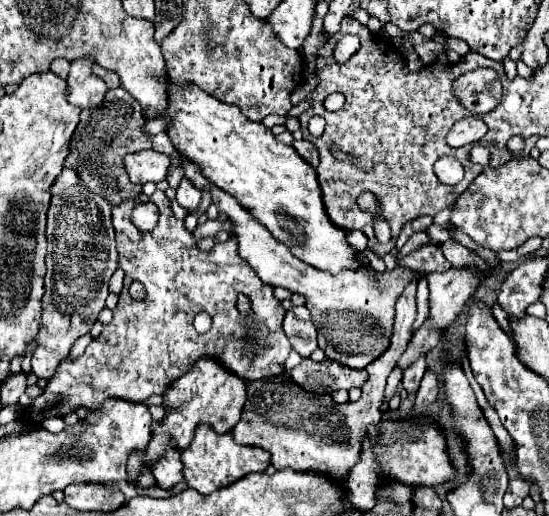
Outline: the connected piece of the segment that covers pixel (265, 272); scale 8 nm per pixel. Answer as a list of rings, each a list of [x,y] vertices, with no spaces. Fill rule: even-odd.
[[[183,160],[183,166],[185,176],[197,188],[201,190],[207,188],[213,196],[213,204],[217,204],[219,210],[223,210],[227,218],[233,222],[235,234],[239,238],[239,256],[251,264],[257,276],[269,286],[289,288],[291,292],[303,294],[307,298],[305,306],[311,310],[313,324],[319,334],[319,348],[327,354],[327,358],[345,364],[349,368],[365,368],[387,350],[387,344],[391,344],[395,302],[409,282],[421,280],[421,274],[417,270],[401,266],[385,272],[375,272],[373,268],[359,268],[359,270],[343,270],[337,276],[331,272],[317,270],[305,264],[303,260],[295,258],[289,252],[289,248],[279,240],[275,240],[275,236],[271,236],[271,232],[263,228],[263,224],[251,218],[251,214],[239,202],[235,202],[233,196],[221,192],[215,184],[211,184],[193,162]]]

